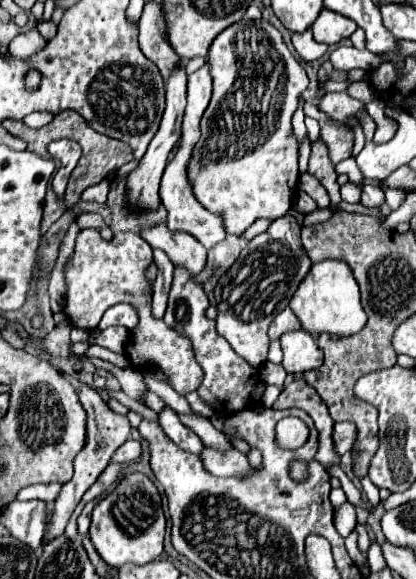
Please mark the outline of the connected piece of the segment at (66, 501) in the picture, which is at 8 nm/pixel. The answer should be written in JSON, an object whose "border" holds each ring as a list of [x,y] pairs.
{"border":[[[80,382],[80,392],[78,392],[78,398],[84,406],[84,410],[88,412],[88,438],[86,438],[86,448],[76,456],[74,460],[74,476],[70,482],[66,482],[58,494],[58,498],[54,500],[54,508],[52,508],[52,518],[48,522],[48,528],[46,528],[46,536],[44,536],[44,544],[48,540],[54,540],[58,536],[64,534],[64,528],[74,512],[74,508],[78,506],[82,494],[96,482],[96,478],[102,474],[102,470],[108,466],[112,454],[130,438],[130,432],[132,432],[132,426],[128,422],[126,416],[120,416],[120,414],[114,414],[108,404],[102,400],[102,396],[90,388],[86,382]]]}

